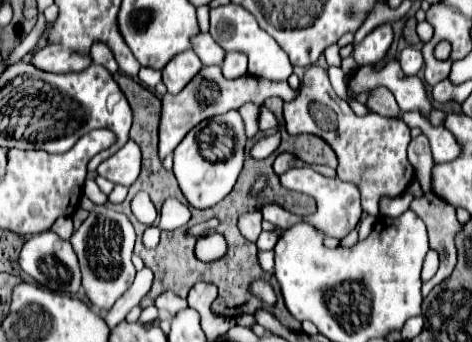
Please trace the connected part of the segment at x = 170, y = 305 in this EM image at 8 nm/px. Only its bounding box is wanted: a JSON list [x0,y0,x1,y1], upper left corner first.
[157,291,187,315]

